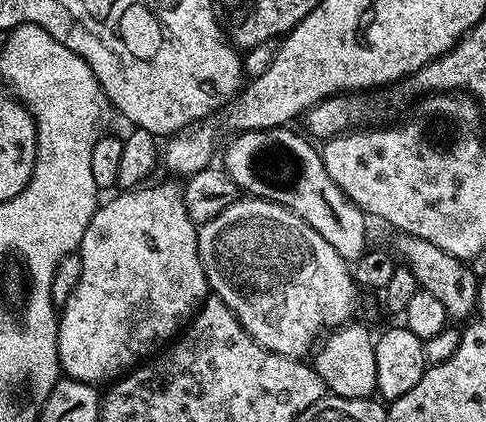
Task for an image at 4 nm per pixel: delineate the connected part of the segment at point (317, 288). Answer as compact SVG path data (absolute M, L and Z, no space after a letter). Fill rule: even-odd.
M261 198L238 199L235 204L228 206L228 210L220 210L220 214L216 214L216 218L212 218L207 224L203 224L198 228L198 249L200 250L200 258L204 266L204 274L206 275L209 291L213 295L219 296L233 310L236 318L244 326L244 330L248 330L251 338L256 342L260 342L260 346L264 346L270 352L295 358L309 357L319 337L329 333L331 330L343 327L353 317L350 315L354 312L354 288L356 289L356 281L352 275L351 265L308 222L304 222L302 218L280 204L274 204L272 201Z

